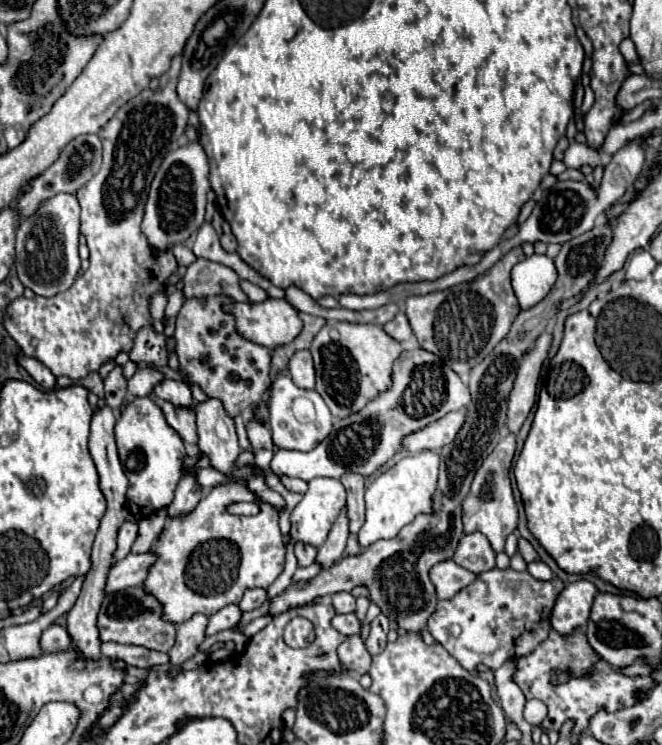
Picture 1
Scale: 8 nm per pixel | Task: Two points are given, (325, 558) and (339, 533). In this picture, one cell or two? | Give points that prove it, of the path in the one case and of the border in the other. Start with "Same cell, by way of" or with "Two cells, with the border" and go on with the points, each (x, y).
Same cell, by way of (339, 547)

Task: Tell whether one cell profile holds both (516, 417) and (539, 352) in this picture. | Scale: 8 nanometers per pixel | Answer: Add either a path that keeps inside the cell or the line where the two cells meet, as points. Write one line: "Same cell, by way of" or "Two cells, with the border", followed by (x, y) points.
Same cell, by way of (526, 386)

